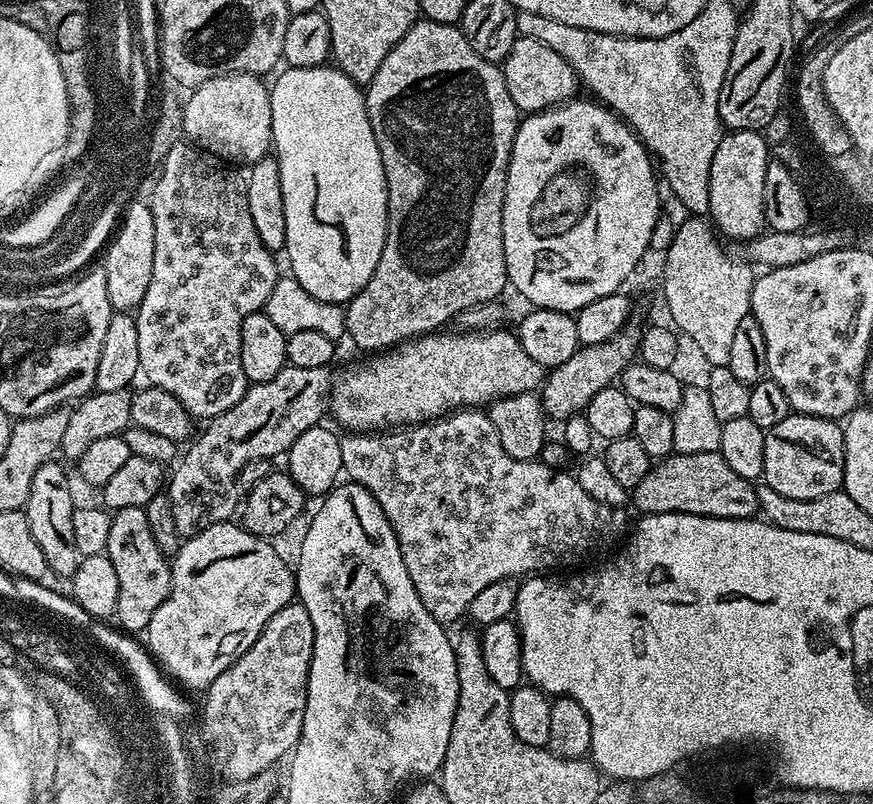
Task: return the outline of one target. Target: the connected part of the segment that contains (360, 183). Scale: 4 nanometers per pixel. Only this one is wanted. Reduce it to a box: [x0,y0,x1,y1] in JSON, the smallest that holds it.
[270,66,388,305]

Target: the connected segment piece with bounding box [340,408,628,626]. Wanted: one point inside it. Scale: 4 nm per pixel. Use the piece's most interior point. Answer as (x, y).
(466, 515)

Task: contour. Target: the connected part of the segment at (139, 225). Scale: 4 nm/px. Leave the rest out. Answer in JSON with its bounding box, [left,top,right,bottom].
[103,199,154,313]

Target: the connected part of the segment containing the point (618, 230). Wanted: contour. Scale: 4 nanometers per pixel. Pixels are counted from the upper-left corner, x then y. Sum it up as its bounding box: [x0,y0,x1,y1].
[502,98,662,314]

